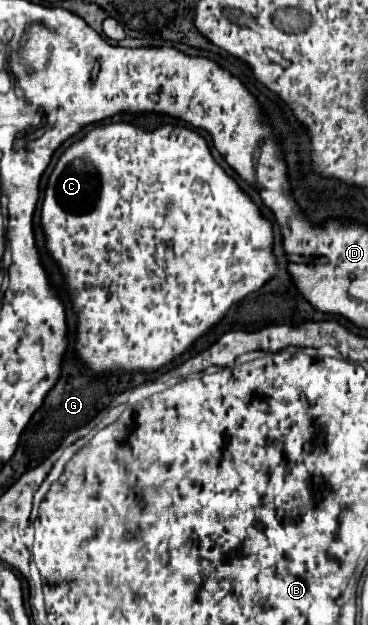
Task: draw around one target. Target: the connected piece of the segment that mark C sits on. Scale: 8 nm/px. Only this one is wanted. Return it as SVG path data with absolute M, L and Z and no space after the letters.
M109 124L93 128L83 140L75 142L65 154L59 158L55 170L49 176L45 200L41 208L41 224L45 228L45 246L49 254L59 264L65 284L73 302L73 310L79 318L77 332L77 358L81 364L91 368L93 372L105 372L113 368L121 370L157 370L169 364L173 358L183 354L197 338L201 338L209 328L239 300L247 294L259 290L275 272L275 258L271 252L273 246L273 230L271 222L265 220L259 208L251 202L247 194L243 194L233 178L225 174L225 170L211 158L207 142L185 126L163 124L161 128L147 130L137 124Z

